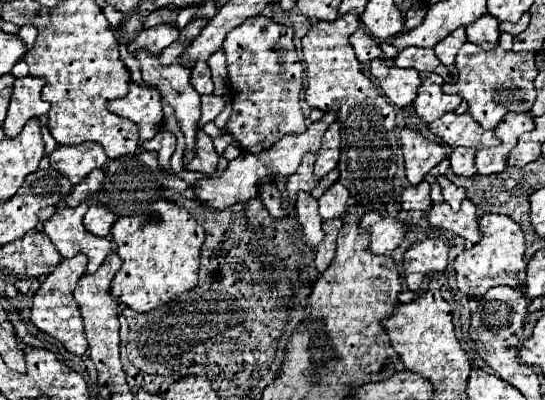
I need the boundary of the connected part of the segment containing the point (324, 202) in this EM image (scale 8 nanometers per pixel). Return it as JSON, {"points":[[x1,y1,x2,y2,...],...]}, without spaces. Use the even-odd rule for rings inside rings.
{"points":[[335,182,319,198,319,214,323,216,323,220,343,218,347,212,347,200,349,200,349,190,341,182]]}

